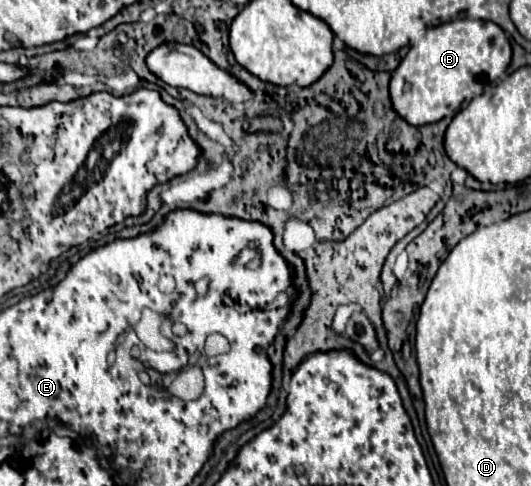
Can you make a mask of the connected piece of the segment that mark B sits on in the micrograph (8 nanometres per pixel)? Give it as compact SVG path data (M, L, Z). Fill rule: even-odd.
M452 20L430 28L426 36L410 48L392 72L392 108L412 126L424 126L452 116L464 100L478 96L486 86L496 84L510 64L512 48L500 26L486 20Z

